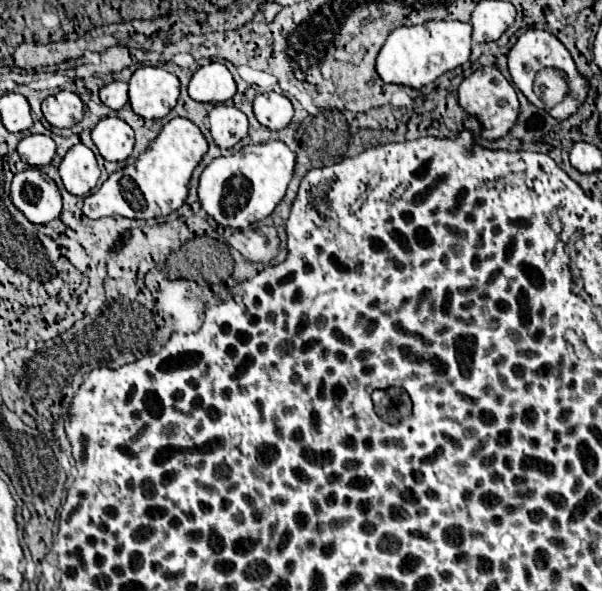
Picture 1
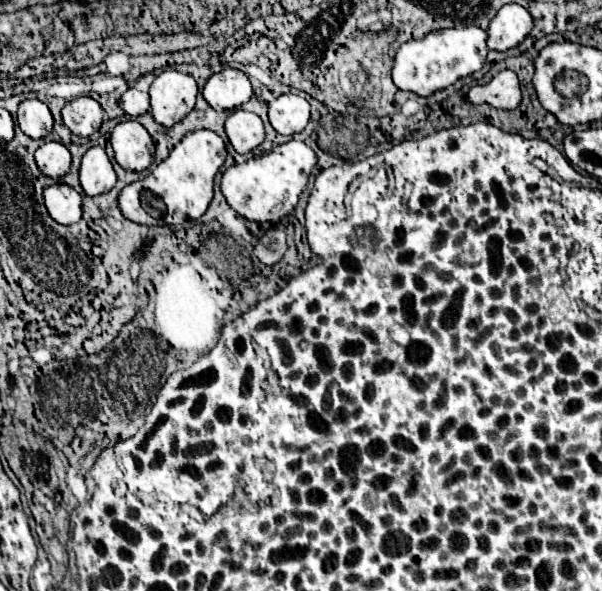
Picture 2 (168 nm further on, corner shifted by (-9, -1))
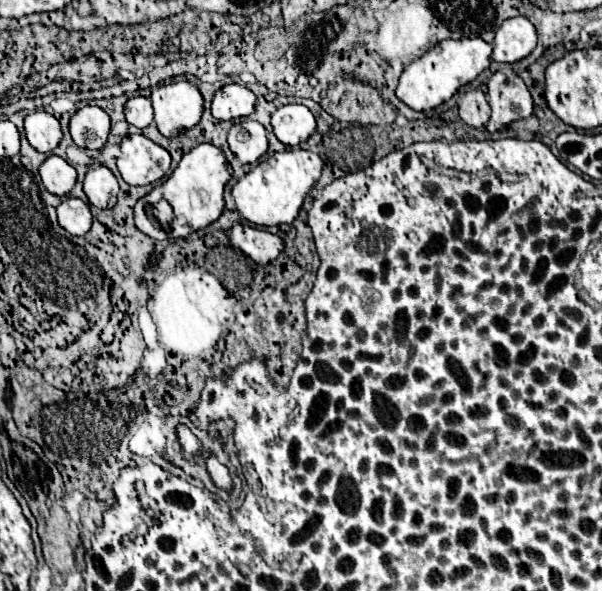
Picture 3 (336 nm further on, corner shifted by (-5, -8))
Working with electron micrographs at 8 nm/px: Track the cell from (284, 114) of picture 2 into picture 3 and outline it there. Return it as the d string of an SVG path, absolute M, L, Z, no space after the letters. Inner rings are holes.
M288 104L272 114L276 138L286 146L298 146L316 132L314 114L302 104Z

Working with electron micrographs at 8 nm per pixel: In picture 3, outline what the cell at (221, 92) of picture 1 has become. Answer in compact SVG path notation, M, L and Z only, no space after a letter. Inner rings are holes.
M240 84L224 86L214 94L212 116L218 120L238 120L246 118L256 108L256 94Z

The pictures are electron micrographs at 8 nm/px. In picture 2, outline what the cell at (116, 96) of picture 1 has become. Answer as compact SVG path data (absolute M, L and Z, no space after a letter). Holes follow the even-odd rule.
M130 87L122 97L120 97L120 107L126 115L138 117L150 109L150 99L148 93L138 91L136 87Z

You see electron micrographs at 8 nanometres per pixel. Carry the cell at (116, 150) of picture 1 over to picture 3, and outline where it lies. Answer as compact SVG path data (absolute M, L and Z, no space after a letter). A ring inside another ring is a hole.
M132 134L132 136L126 136L120 144L120 158L116 160L118 162L118 170L122 174L122 178L132 184L132 186L146 186L146 184L152 184L156 180L160 180L168 170L170 170L170 154L168 150L164 150L162 146L158 146L156 142L152 142L150 138L142 136L142 134Z

